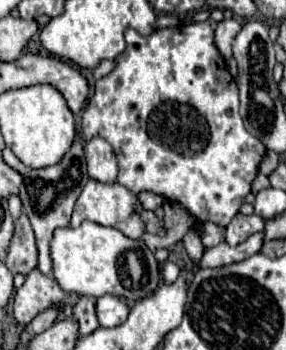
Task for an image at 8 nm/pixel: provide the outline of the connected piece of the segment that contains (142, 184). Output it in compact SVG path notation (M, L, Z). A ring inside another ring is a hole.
M206 19L202 23L188 23L188 25L182 25L182 27L156 29L148 37L142 37L134 29L128 29L126 31L126 51L116 59L114 71L96 81L94 95L88 99L88 103L86 103L84 111L82 111L82 121L80 121L80 129L82 129L86 141L90 141L92 137L102 137L112 145L112 149L114 149L114 153L118 157L118 169L120 169L118 171L118 183L120 185L124 185L132 193L152 191L152 193L162 195L170 203L182 205L186 209L186 213L194 219L196 227L202 227L204 223L216 223L218 227L226 227L230 223L230 219L244 205L244 199L250 193L250 185L252 185L254 177L258 175L258 167L260 167L260 163L262 163L262 159L266 155L266 145L258 137L254 137L252 133L246 131L246 127L242 123L242 117L238 113L238 107L240 107L238 85L236 85L234 77L228 73L224 57L216 49L216 43L214 43L216 25L218 23L214 19Z

